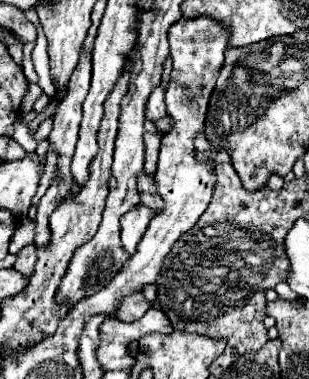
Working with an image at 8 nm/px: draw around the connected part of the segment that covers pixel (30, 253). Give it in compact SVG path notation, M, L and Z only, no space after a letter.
M30 244L26 248L22 248L18 252L18 260L16 260L16 270L22 272L24 276L32 276L34 272L34 264L36 264L36 248Z

